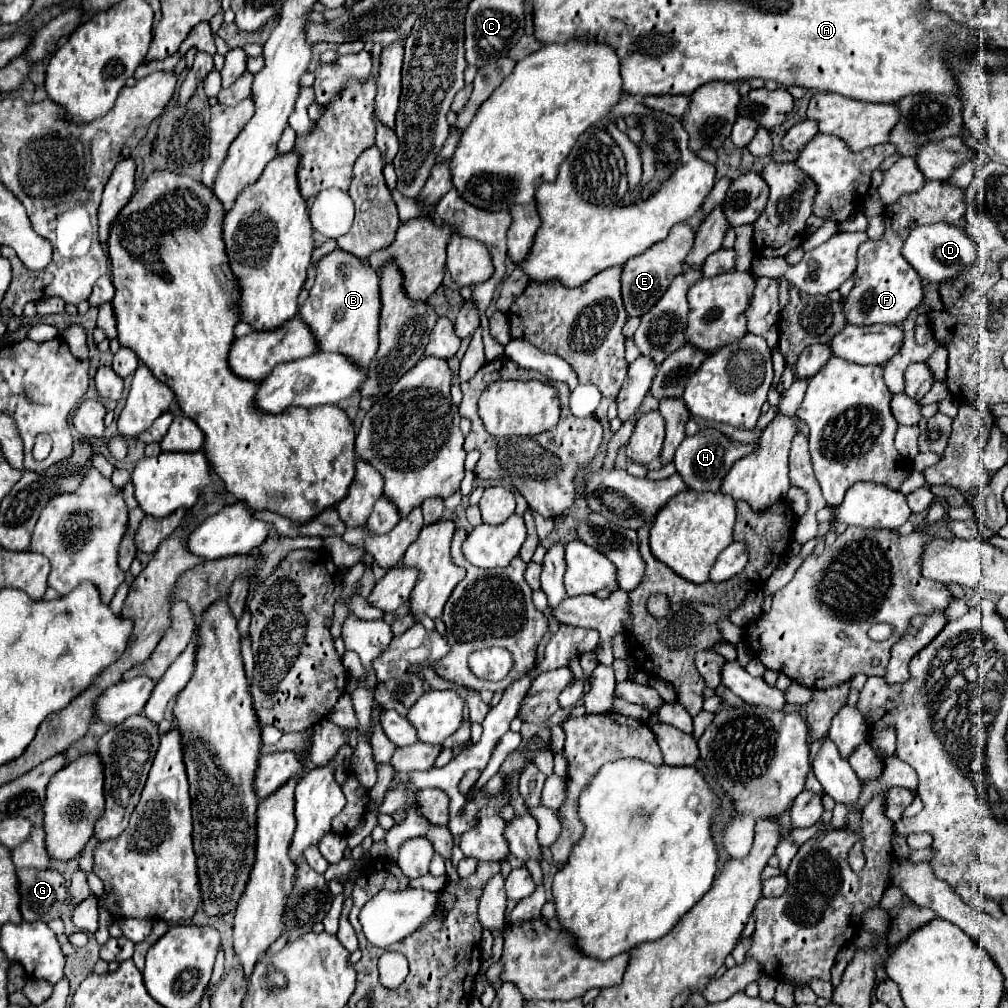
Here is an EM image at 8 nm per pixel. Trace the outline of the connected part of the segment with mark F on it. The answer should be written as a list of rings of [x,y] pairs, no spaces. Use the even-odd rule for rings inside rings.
[[[927,180],[917,194],[905,194],[897,202],[885,206],[885,234],[879,242],[863,242],[857,252],[855,286],[843,300],[843,312],[849,324],[901,324],[907,314],[923,300],[921,276],[903,258],[903,242],[913,226],[945,222],[955,224],[965,216],[965,192],[947,180]]]

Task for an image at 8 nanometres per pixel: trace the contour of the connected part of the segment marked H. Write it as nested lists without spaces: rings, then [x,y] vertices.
[[[705,428],[705,430],[699,430],[695,436],[687,436],[681,442],[681,446],[675,452],[673,464],[691,490],[717,492],[721,488],[723,476],[729,472],[733,462],[751,454],[753,448],[755,448],[755,444],[741,444],[741,442],[729,440],[725,434],[721,434],[715,428]]]

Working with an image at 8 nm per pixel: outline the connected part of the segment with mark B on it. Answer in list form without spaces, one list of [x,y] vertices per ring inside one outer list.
[[[345,250],[329,252],[315,264],[315,270],[315,284],[299,308],[303,322],[313,330],[321,350],[339,352],[361,366],[369,366],[379,346],[381,290],[377,270],[373,270],[367,260],[345,254]]]

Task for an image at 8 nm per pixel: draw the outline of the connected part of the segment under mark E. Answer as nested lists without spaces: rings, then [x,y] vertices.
[[[683,222],[673,226],[673,230],[665,240],[653,244],[649,250],[645,250],[645,254],[639,254],[637,258],[631,258],[625,264],[621,282],[623,282],[623,304],[629,316],[643,316],[657,304],[657,300],[671,286],[673,278],[683,272],[683,264],[689,250],[693,248],[693,242],[695,242],[695,232],[689,224]]]

